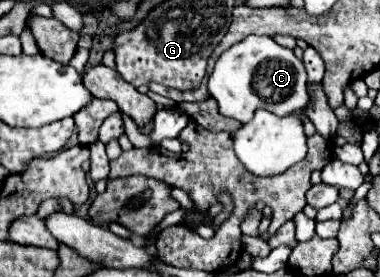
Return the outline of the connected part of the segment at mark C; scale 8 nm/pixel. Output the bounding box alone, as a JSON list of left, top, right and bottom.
[207,36,309,124]

